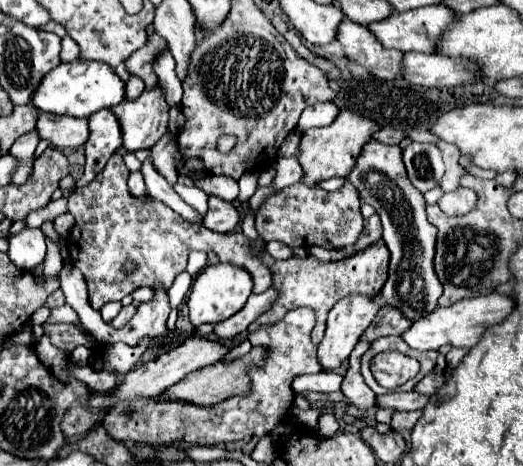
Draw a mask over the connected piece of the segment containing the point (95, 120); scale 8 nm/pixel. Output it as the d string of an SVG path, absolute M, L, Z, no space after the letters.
M111 109L97 111L89 117L91 137L85 143L85 173L77 181L77 187L89 185L97 173L103 171L109 157L123 147L123 131L119 127L119 119Z

